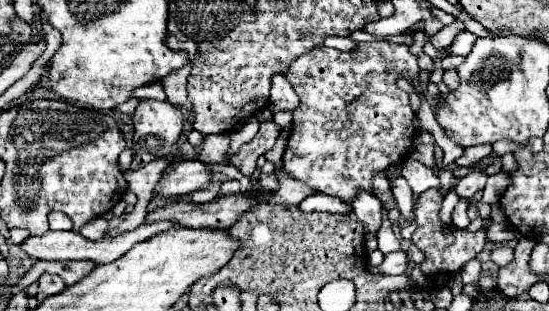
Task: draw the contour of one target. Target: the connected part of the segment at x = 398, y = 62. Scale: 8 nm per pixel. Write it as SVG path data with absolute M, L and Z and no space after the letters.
M385 41L359 43L359 49L351 53L317 47L295 59L285 77L301 101L301 105L293 111L291 137L283 153L283 169L293 179L303 181L319 193L339 197L345 203L353 203L357 187L371 191L373 173L387 171L389 165L401 163L407 157L415 133L411 125L413 109L409 105L409 95L397 87L397 79L419 79L417 57L409 53L407 45Z

